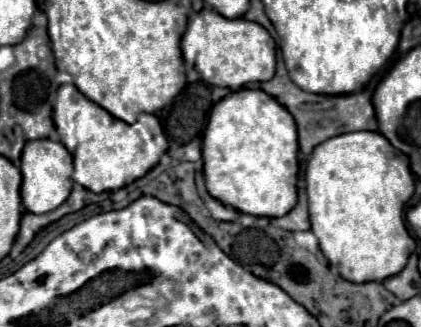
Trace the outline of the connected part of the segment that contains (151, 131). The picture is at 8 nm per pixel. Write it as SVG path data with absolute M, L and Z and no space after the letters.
M73 84L57 90L53 122L61 144L73 156L73 180L91 192L109 192L131 184L147 174L169 148L164 127L155 115L144 113L134 124L127 124L87 100Z

